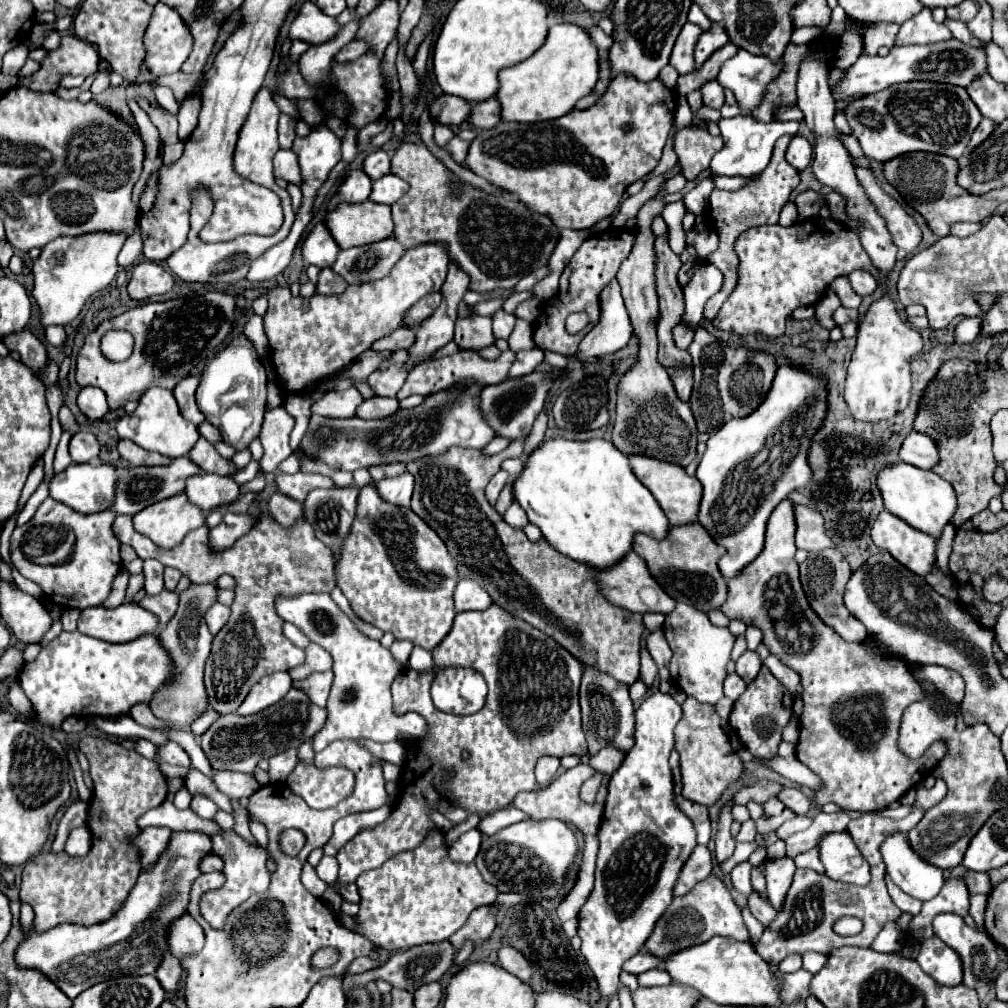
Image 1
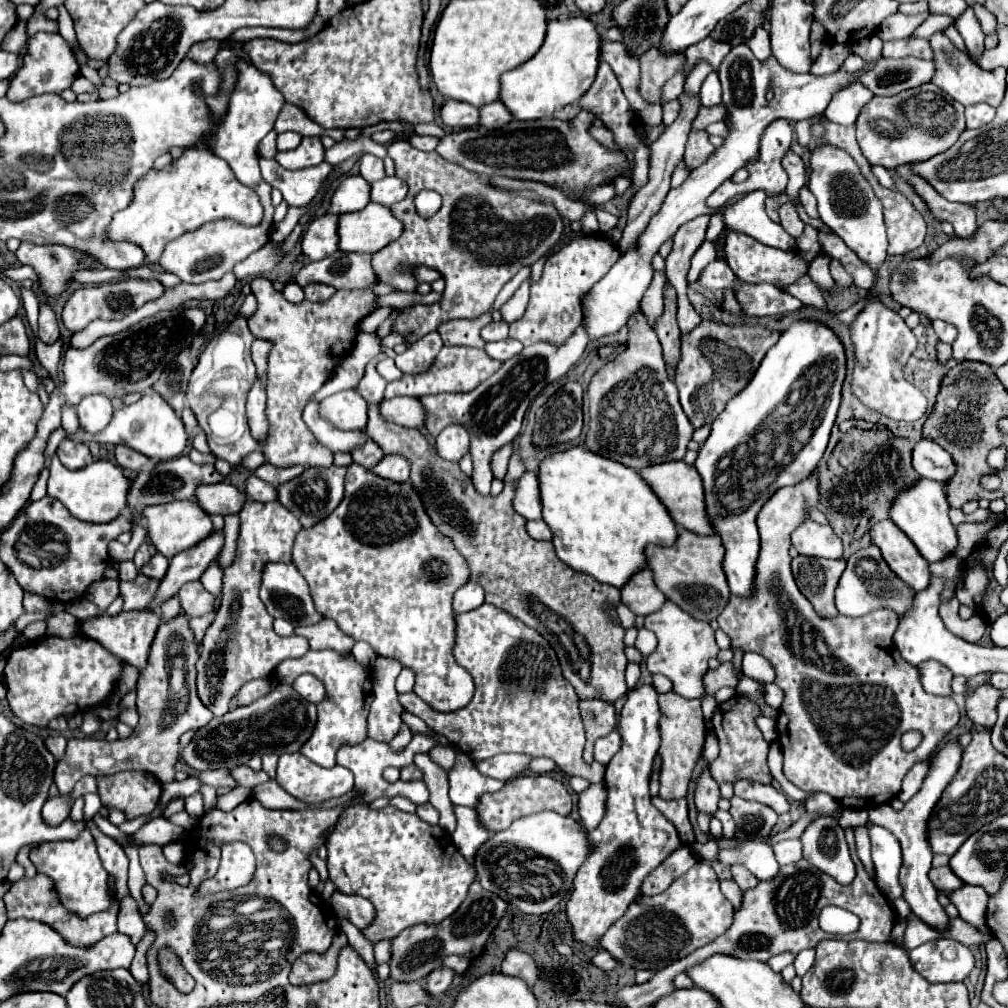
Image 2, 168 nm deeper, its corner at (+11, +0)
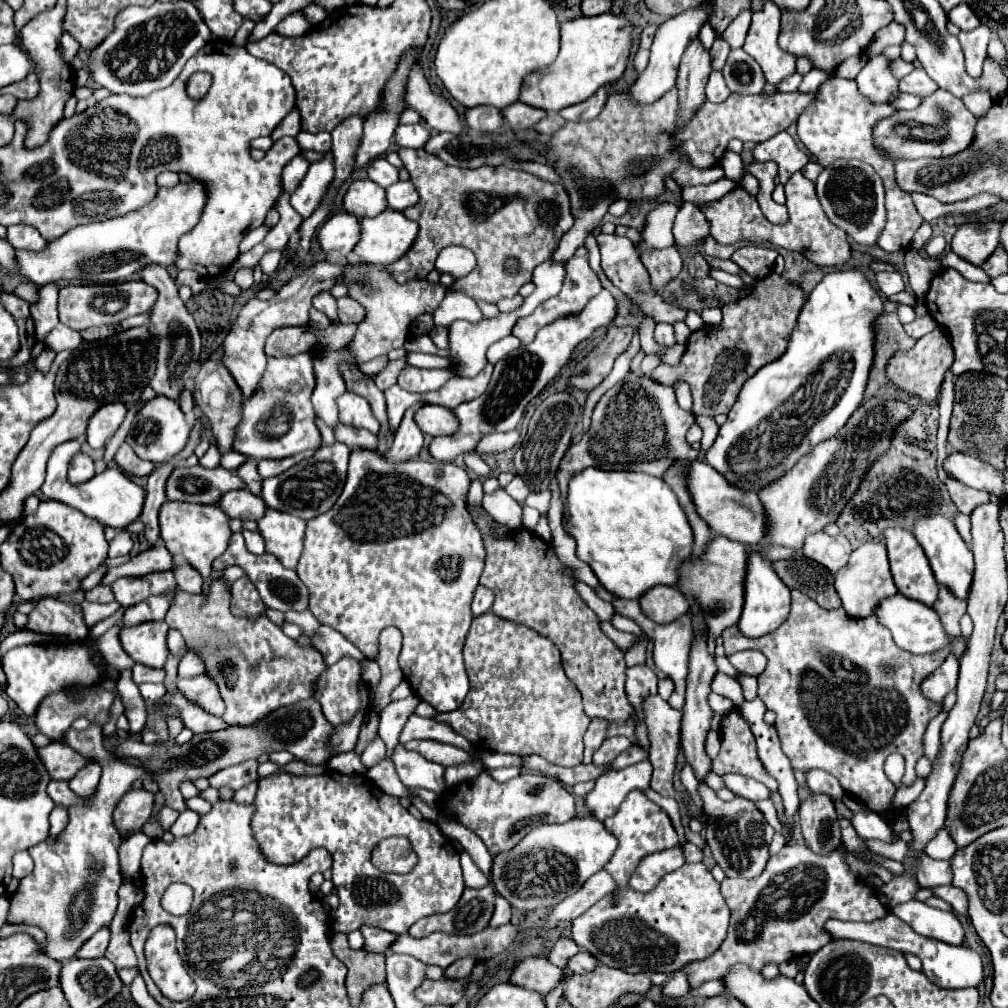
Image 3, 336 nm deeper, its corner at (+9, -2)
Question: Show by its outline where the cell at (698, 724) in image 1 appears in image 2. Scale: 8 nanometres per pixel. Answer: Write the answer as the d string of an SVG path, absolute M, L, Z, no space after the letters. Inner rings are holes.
M665 693L659 695L661 703L661 747L659 755L663 759L661 767L661 789L659 797L663 799L681 799L687 797L691 773L697 765L697 761L703 757L703 745L705 745L705 721L701 713L701 699L685 699L677 693Z

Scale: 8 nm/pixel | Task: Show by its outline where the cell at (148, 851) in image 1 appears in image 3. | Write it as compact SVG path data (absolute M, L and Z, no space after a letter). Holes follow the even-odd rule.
M181 811L179 813L179 819L173 823L171 827L171 833L175 837L183 837L183 835L191 835L199 825L199 815L195 811Z

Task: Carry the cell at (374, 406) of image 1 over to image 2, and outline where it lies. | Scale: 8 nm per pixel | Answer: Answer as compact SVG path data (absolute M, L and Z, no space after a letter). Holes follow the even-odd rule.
M393 397L393 399L383 399L379 403L379 413L385 421L399 423L403 427L423 427L423 407L415 397Z

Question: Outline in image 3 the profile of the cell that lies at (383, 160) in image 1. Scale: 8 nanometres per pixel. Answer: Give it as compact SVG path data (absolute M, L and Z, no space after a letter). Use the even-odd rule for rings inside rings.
M385 157L375 159L367 167L367 173L369 173L369 179L375 181L377 185L381 185L381 187L389 187L389 185L393 185L393 183L399 181L399 169L393 167Z

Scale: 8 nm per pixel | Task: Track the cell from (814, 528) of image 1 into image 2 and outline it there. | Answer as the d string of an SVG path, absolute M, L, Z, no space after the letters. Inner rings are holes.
M805 519L791 535L793 547L807 557L827 557L839 559L843 555L841 541L829 525L819 525L811 519Z

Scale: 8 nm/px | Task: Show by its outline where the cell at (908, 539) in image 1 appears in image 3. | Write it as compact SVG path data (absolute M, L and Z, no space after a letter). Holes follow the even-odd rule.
M887 529L885 533L885 543L887 543L887 553L889 553L889 561L891 561L891 573L893 573L893 581L897 585L897 591L909 599L921 601L925 605L933 605L939 593L939 583L935 581L935 575L931 571L931 565L927 561L927 555L923 551L923 547L917 543L915 535L911 531L905 529Z

